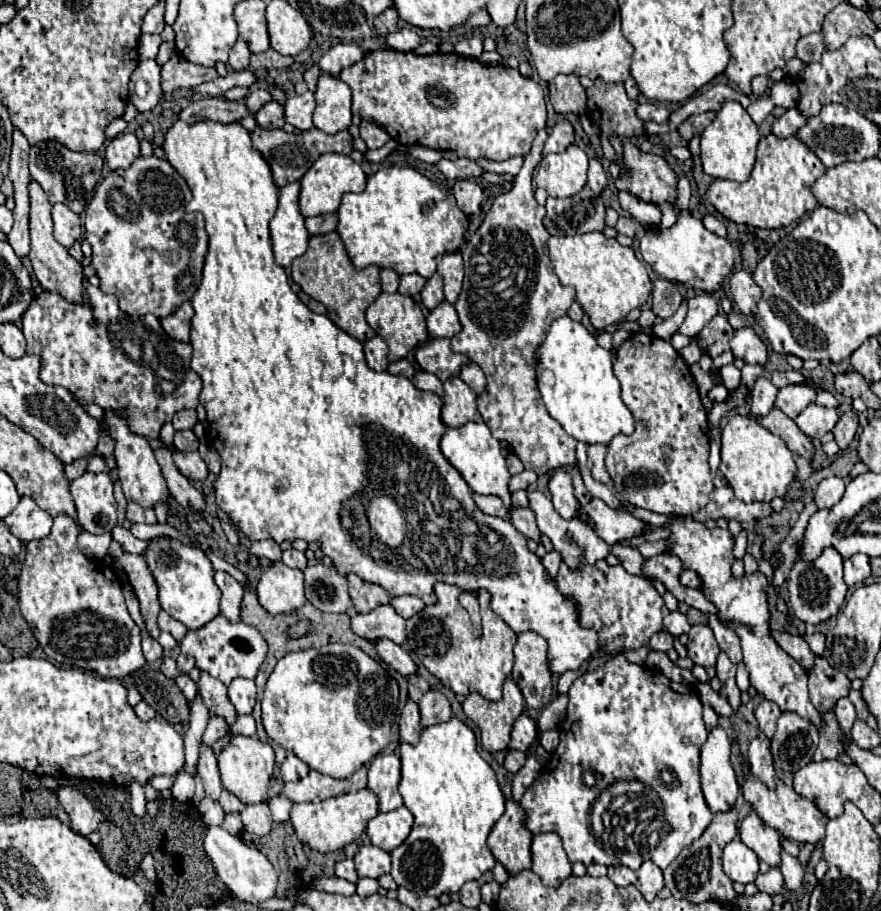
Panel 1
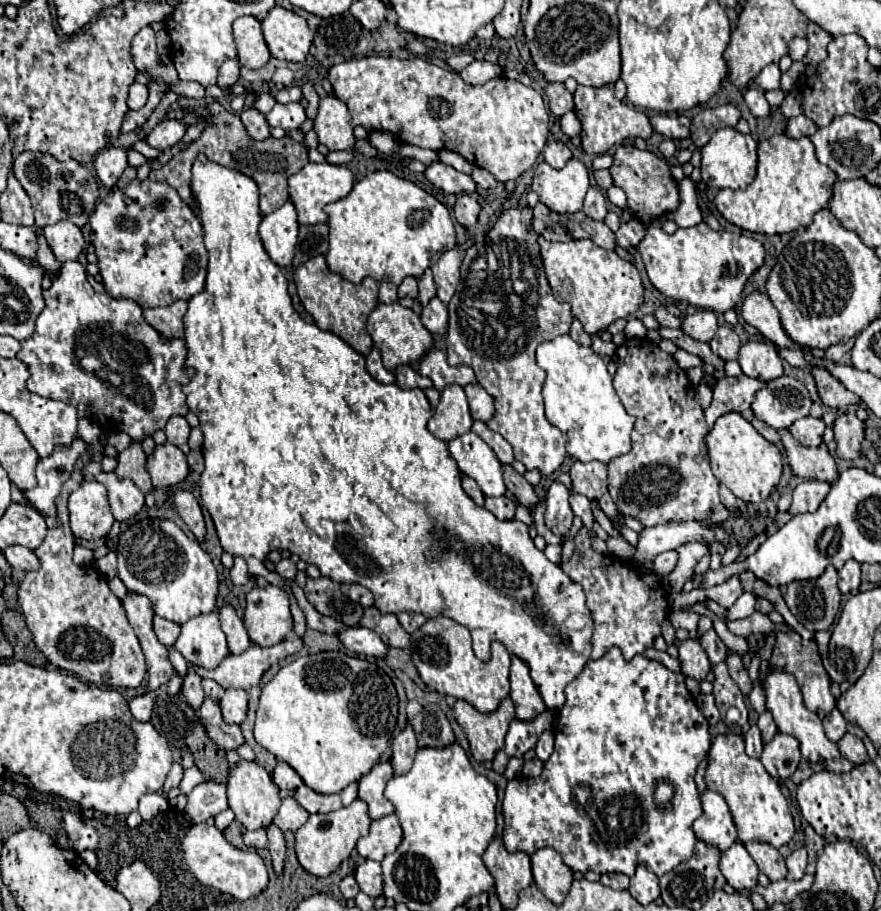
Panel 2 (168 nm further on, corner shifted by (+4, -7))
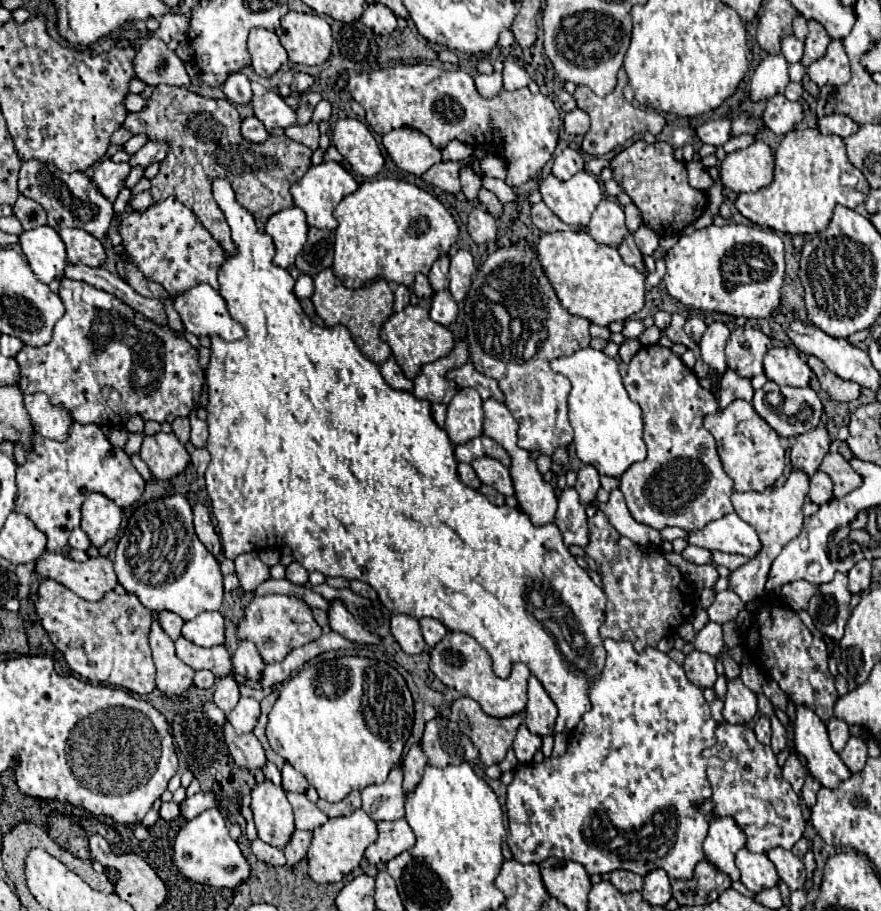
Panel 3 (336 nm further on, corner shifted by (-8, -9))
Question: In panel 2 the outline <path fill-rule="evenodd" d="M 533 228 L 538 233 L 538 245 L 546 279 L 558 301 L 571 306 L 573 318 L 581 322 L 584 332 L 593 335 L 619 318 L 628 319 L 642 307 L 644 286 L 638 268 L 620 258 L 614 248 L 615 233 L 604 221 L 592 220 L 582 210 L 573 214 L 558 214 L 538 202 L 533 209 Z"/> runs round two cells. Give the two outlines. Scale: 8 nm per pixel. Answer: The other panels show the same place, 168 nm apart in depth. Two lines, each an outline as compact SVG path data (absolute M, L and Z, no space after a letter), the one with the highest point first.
M538 202L533 209L533 228L539 236L550 242L590 238L596 246L615 250L615 233L604 221L592 220L582 210L573 214L558 214L546 204Z
M539 236L538 245L554 298L570 304L573 318L581 322L589 335L607 330L619 318L628 319L642 307L645 289L641 274L632 262L620 258L614 250L600 248L590 238L550 242Z

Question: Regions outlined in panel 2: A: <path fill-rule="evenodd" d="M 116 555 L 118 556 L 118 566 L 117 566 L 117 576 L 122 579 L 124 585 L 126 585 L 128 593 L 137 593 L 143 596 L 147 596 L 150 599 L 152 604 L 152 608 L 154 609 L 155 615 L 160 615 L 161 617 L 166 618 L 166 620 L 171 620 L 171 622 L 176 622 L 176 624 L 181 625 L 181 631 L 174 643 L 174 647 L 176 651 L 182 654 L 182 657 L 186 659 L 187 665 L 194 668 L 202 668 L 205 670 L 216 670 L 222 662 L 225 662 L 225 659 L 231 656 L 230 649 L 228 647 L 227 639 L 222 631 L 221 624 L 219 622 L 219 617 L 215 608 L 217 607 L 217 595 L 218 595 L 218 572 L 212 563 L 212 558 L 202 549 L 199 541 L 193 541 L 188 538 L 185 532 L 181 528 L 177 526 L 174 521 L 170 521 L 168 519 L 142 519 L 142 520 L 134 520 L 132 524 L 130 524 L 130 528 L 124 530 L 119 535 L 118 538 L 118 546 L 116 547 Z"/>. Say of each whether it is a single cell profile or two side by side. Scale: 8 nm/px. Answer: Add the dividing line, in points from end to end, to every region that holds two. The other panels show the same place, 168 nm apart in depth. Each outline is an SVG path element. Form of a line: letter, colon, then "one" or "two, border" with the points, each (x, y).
A: two, border (214, 611), (201, 613), (180, 624)

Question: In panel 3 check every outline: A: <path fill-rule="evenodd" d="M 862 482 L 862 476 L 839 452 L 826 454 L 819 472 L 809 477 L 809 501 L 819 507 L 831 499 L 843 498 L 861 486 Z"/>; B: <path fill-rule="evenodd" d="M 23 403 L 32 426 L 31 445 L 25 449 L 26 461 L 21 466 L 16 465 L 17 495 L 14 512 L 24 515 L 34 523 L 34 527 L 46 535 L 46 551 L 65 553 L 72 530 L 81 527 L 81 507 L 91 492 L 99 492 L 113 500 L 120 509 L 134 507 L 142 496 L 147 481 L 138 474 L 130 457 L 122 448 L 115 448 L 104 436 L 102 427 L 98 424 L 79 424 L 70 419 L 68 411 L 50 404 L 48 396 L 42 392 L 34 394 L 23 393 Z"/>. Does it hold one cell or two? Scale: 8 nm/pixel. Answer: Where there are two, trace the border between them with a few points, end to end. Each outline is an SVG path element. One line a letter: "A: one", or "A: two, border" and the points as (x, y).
A: two, border (819, 471), (823, 471), (830, 478), (833, 484), (833, 498)
B: two, border (73, 423), (69, 426), (66, 437), (62, 440), (51, 439), (34, 431)

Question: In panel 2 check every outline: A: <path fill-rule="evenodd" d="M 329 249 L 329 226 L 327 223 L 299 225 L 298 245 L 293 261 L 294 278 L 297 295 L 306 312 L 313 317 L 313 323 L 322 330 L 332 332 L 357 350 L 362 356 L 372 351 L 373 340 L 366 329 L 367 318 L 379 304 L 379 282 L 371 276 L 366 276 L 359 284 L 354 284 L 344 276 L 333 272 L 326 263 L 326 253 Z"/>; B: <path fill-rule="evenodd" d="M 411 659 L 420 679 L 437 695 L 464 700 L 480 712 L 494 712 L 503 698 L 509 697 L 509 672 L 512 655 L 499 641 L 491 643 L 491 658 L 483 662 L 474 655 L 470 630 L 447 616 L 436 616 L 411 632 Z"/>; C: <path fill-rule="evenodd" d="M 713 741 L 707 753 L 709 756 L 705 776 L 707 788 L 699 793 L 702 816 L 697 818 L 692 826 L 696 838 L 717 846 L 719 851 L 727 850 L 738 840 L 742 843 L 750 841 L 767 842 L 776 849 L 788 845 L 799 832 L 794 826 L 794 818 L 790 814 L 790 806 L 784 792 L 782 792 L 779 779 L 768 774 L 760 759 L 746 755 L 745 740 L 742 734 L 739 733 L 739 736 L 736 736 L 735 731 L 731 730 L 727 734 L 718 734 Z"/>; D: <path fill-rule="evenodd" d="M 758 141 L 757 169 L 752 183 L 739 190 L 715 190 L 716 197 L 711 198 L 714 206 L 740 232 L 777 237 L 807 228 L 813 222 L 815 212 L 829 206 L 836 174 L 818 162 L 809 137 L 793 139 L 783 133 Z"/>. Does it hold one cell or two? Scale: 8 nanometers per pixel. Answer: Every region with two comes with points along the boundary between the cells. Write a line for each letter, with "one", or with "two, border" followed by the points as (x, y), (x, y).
A: two, border (324, 255), (321, 253), (314, 255), (293, 268)
B: one
C: two, border (707, 787), (715, 789), (725, 799), (738, 839)
D: one

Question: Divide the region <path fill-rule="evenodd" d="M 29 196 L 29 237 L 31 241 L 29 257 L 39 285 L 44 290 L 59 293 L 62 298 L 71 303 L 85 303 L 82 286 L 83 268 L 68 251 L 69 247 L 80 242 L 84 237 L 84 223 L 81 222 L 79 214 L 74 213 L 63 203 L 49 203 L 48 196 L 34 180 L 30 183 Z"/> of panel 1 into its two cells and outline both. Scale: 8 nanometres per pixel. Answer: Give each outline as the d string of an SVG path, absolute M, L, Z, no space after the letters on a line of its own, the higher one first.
M31 180L30 183L29 196L29 237L31 241L29 257L39 285L44 290L59 293L62 295L62 298L71 301L71 303L85 303L83 296L84 288L82 286L82 265L70 255L66 247L56 241L53 235L53 220L51 216L53 204L49 203L48 196L46 196L42 187L38 183L35 183L34 180Z
M63 203L53 204L51 216L54 238L66 249L84 237L84 223L81 222L79 214L74 213Z

